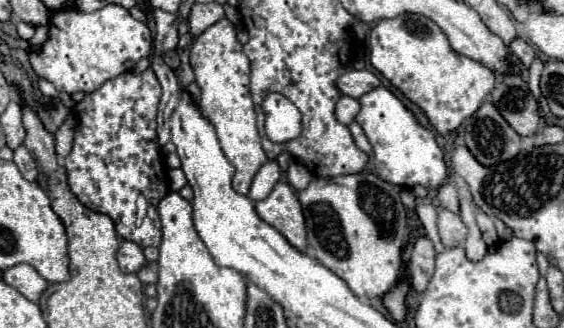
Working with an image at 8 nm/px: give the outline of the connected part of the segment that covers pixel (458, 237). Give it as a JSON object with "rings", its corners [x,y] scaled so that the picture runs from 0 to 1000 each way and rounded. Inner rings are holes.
{"rings":[[[778,640],[775,695],[778,695],[778,720],[782,720],[782,738],[789,744],[789,756],[807,756],[807,750],[824,744],[824,726],[828,726],[832,701],[807,646]]]}

